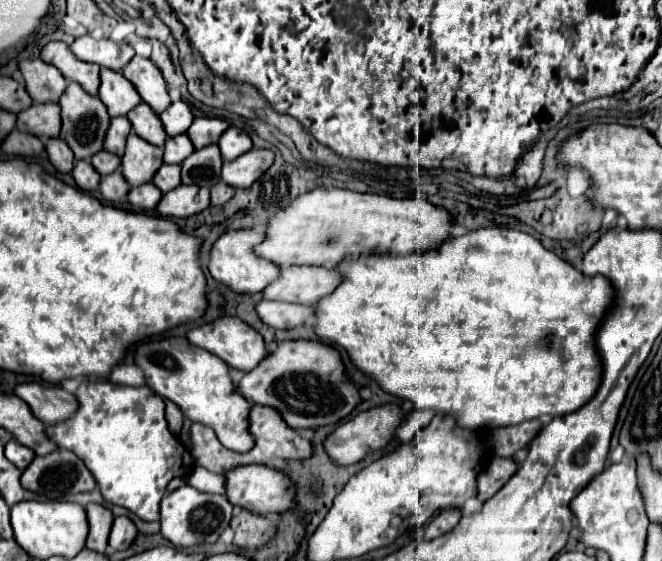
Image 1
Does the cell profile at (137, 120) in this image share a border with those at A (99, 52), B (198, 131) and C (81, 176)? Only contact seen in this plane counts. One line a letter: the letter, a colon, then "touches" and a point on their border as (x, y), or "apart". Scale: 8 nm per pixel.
A: apart
B: apart
C: apart

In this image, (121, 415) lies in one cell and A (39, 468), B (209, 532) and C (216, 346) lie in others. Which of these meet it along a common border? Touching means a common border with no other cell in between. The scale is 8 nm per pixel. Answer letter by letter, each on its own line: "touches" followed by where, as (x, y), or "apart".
A: touches (83, 463)
B: touches (159, 507)
C: apart

